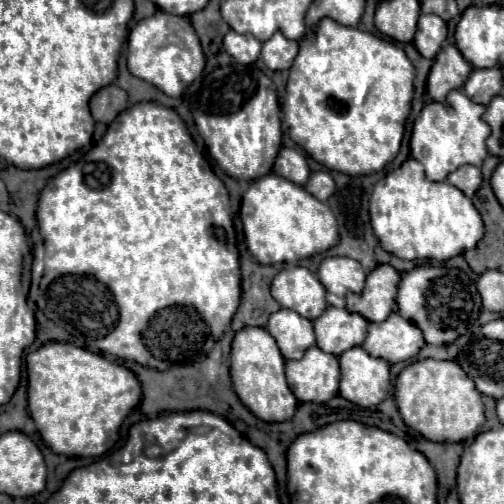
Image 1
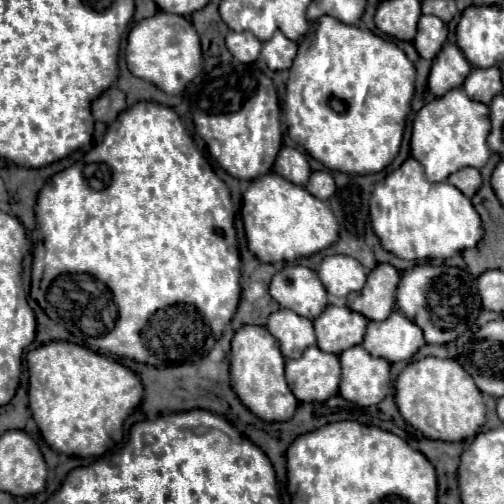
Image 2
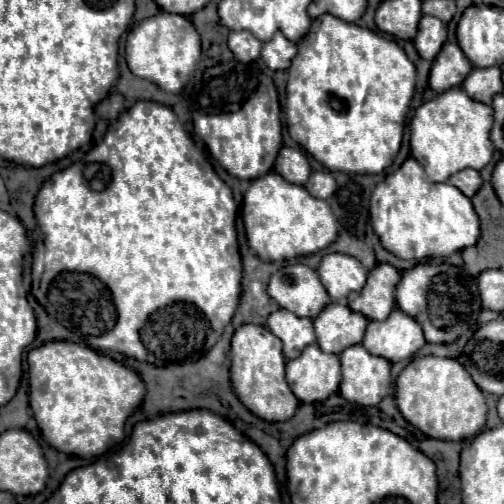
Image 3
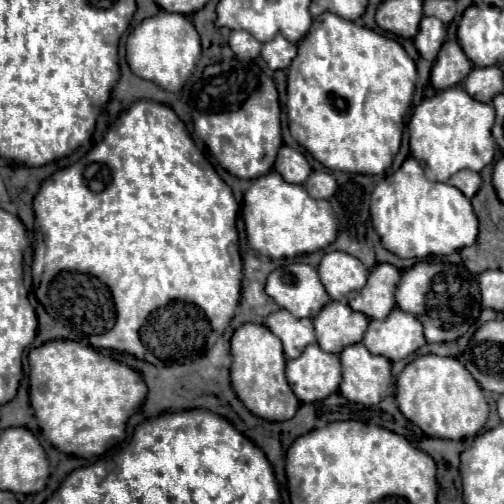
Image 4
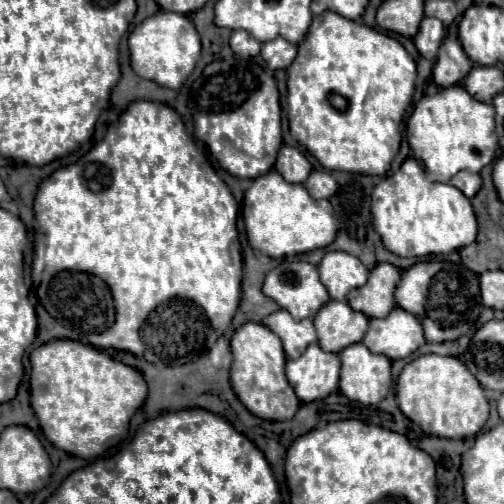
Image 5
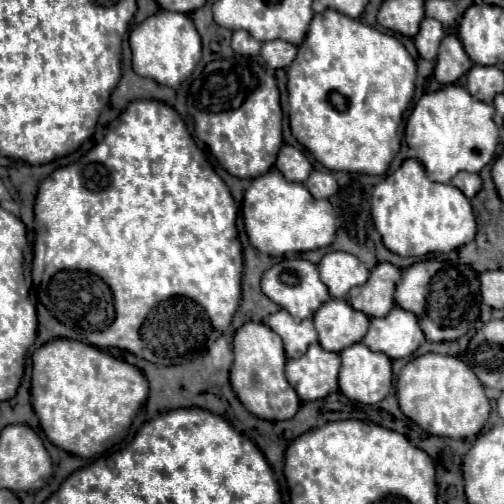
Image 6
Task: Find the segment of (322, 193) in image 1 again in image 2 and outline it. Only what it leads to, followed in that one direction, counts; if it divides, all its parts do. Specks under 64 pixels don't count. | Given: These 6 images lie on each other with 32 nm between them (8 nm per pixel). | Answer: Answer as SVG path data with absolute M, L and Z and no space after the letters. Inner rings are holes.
M312 172L310 180L306 184L306 190L320 200L328 200L336 190L336 182L330 176L330 172Z

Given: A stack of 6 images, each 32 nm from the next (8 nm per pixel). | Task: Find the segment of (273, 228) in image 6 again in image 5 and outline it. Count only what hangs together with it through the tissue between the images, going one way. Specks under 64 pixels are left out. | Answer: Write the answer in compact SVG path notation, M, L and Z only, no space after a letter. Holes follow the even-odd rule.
M276 170L258 176L246 190L242 216L250 246L270 258L326 248L336 238L336 218L332 204L328 200L314 200L302 184L286 182Z

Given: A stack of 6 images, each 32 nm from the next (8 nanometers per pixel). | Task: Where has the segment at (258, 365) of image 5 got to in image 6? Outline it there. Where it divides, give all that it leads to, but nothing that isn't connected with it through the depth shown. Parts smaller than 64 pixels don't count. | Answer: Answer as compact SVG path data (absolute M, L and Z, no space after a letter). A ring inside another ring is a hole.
M246 322L236 332L236 336L234 336L234 364L232 364L232 370L230 370L230 384L232 384L234 392L236 392L236 396L240 398L240 402L254 416L264 418L264 420L288 420L298 412L300 398L296 396L296 390L286 380L284 364L286 364L286 354L284 354L284 348L280 344L280 336L276 336L266 324L262 324L262 322ZM250 372L254 372L258 376L258 386L256 388L252 388Z

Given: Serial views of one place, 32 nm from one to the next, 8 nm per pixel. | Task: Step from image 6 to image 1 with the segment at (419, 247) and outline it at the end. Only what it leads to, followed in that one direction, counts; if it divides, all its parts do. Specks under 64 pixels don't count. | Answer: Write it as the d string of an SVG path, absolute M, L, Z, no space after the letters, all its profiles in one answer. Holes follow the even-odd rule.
M408 158L398 170L386 174L386 178L382 178L374 186L370 198L370 222L382 248L402 260L424 260L424 258L448 260L452 256L464 254L466 250L472 250L484 236L482 218L474 208L472 200L466 198L456 186L448 182L430 182L424 176L422 164L414 158Z

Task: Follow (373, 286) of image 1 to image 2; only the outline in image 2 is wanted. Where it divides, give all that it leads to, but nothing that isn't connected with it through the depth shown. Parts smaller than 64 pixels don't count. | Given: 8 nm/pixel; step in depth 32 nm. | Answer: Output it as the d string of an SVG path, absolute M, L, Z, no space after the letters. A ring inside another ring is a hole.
M378 264L366 280L360 292L348 294L348 308L360 312L368 320L386 320L394 310L396 284L400 282L400 272L390 264Z

